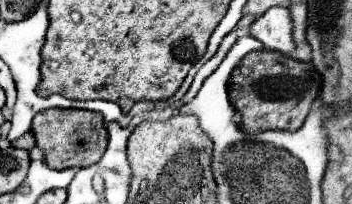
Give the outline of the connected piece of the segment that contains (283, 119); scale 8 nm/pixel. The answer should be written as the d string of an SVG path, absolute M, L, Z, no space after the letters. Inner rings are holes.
M251 52L247 54L241 64L233 70L231 80L229 80L229 100L231 104L237 108L237 112L241 114L241 124L239 128L245 134L255 134L259 130L297 130L301 128L301 124L305 122L305 116L311 108L311 104L315 102L315 98L319 96L319 80L315 80L313 76L313 64L311 62L301 62L301 60L293 60L287 58L279 52ZM239 68L249 68L249 74L243 74Z

